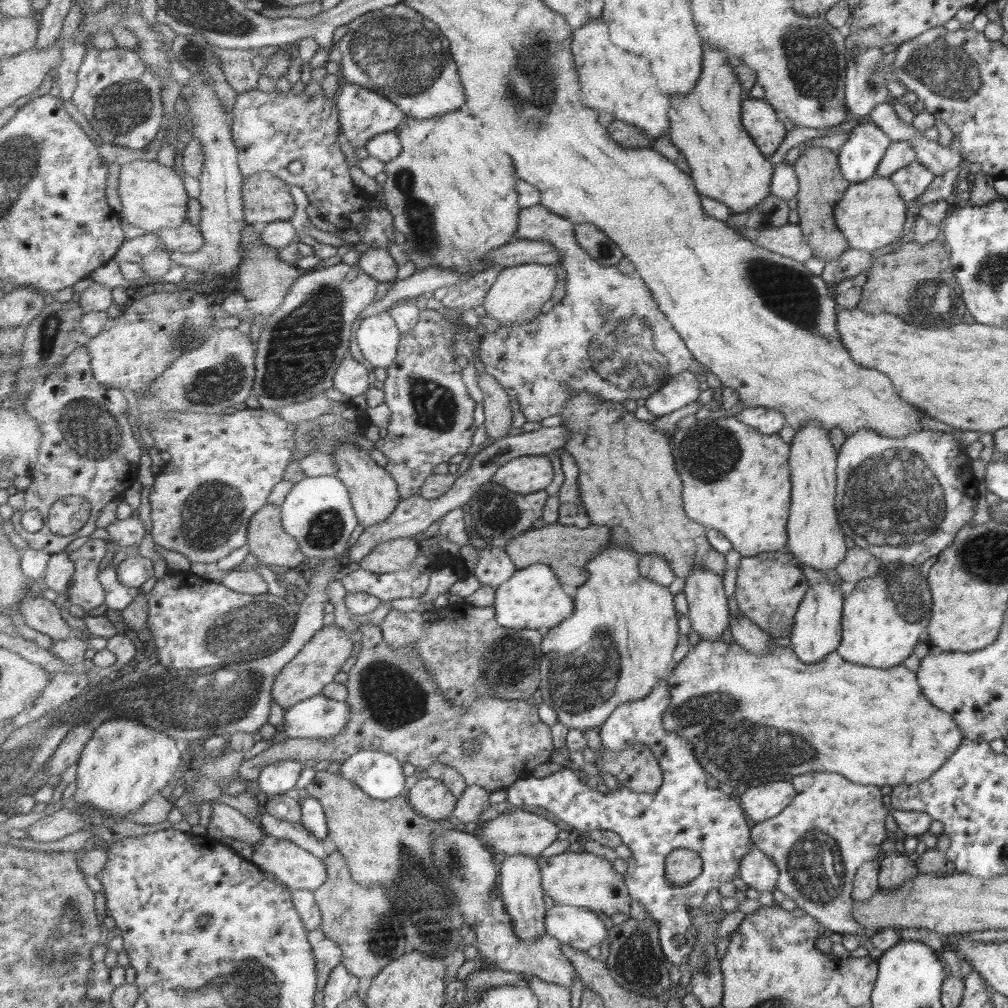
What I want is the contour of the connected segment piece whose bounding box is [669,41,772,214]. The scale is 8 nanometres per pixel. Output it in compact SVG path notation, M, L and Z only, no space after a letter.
M705 41L702 44L702 72L694 91L687 96L670 96L669 136L693 164L691 176L695 176L699 194L727 206L732 214L739 214L771 195L772 167L739 122L741 85L733 67L725 60L727 54L710 47Z

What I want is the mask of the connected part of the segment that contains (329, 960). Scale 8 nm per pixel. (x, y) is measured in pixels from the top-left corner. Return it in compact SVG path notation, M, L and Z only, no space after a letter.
M322 929L308 931L308 939L318 960L318 990L324 990L334 968L342 963L342 948Z

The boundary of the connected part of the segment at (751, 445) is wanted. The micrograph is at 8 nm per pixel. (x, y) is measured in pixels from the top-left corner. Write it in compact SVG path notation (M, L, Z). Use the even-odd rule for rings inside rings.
M717 413L709 418L696 419L688 429L679 429L670 443L679 474L683 476L682 497L691 520L704 528L723 533L740 556L779 551L786 545L786 520L790 505L789 445L779 438L778 433L759 434L735 416L723 417Z

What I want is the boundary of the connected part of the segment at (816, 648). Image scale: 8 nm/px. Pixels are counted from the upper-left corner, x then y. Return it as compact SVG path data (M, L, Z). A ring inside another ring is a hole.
M821 581L808 585L799 601L789 638L789 648L803 664L817 664L818 660L835 652L841 641L842 597L840 585L833 581Z

